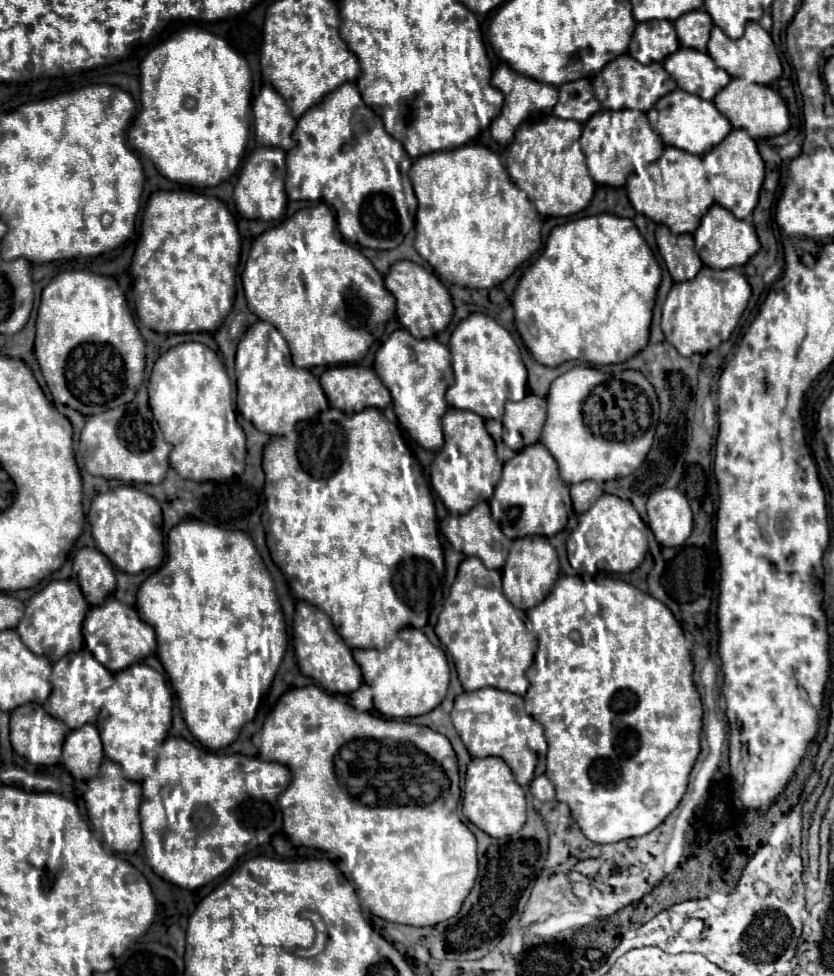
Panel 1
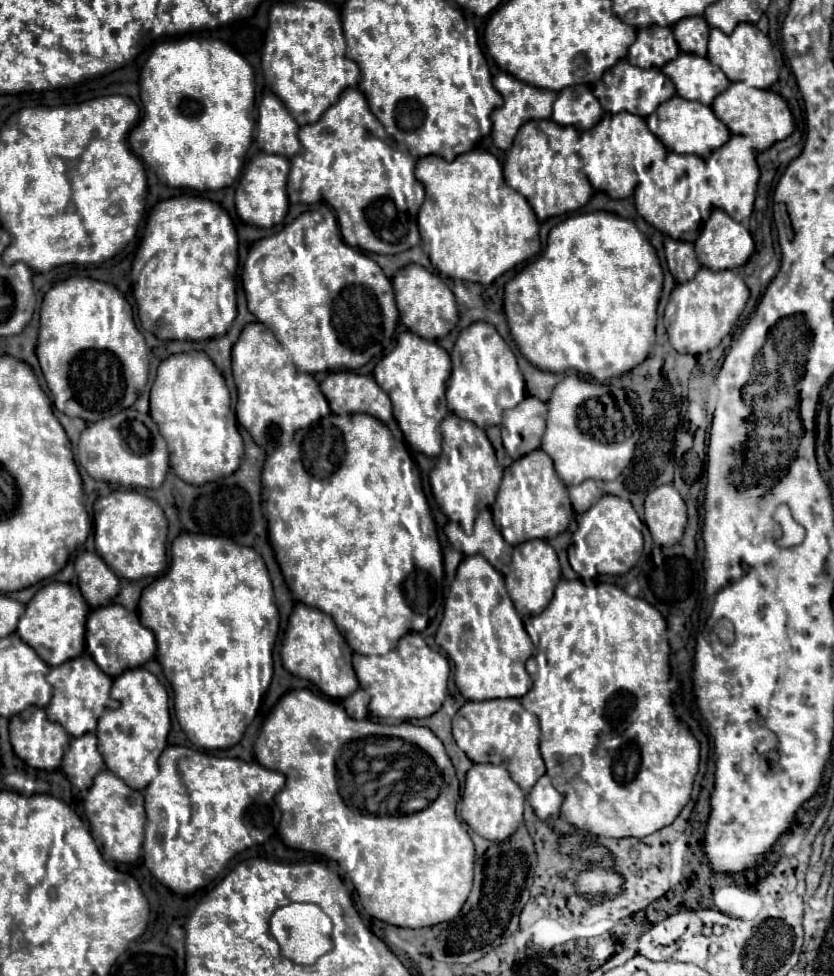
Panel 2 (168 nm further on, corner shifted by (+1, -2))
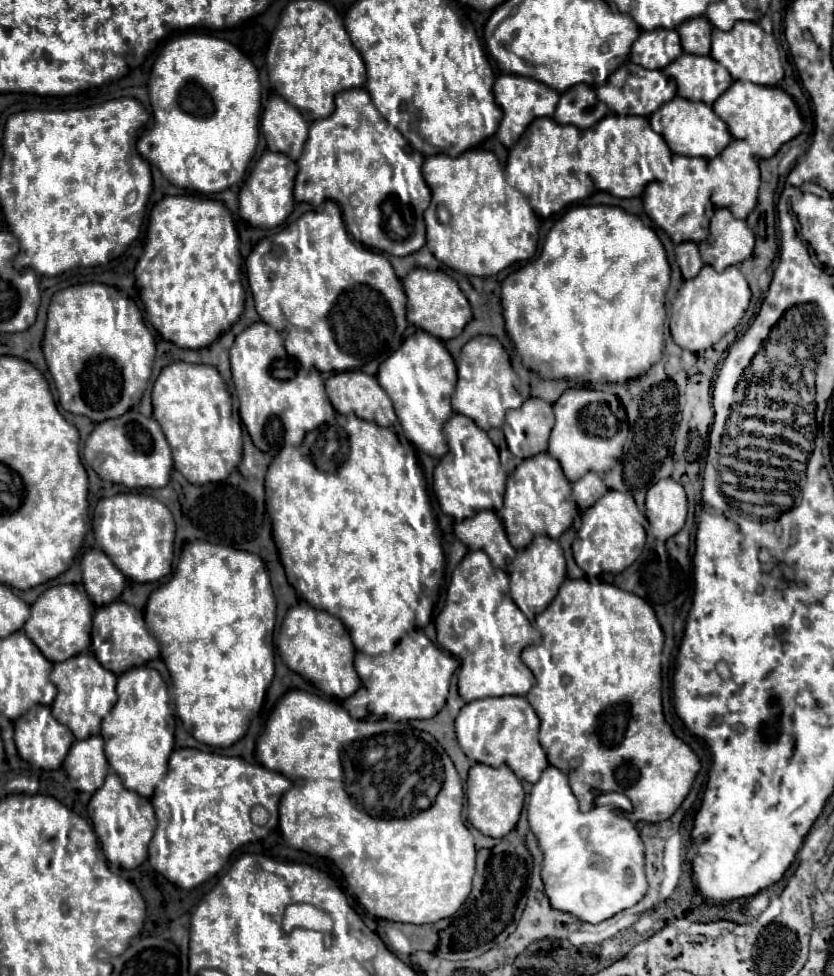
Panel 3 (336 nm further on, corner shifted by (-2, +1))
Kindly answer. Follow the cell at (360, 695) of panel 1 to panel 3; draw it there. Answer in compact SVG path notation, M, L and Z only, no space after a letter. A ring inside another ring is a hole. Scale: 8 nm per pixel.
M360 686L356 690L356 694L346 698L342 702L342 706L352 714L352 718L366 718L366 714L368 714L368 692L364 690L364 686Z

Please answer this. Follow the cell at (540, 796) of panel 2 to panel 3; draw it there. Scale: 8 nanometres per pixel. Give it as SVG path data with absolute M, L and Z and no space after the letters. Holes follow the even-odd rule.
M548 766L540 780L532 786L530 802L528 802L528 822L532 832L538 838L538 844L544 852L542 880L546 886L546 894L554 908L574 914L582 922L598 924L642 900L646 894L646 876L644 876L644 846L634 828L634 822L618 816L618 810L632 810L630 798L618 792L600 794L596 798L596 808L590 812L582 812L578 808L578 800L570 790L566 774L558 768Z

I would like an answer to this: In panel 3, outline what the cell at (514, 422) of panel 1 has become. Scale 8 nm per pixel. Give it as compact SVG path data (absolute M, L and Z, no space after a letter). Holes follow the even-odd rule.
M528 398L520 408L508 410L506 414L506 424L512 428L510 434L506 434L508 448L514 456L518 458L530 458L534 454L546 452L548 446L548 436L554 426L554 414L552 414L552 404L540 400L540 398Z

